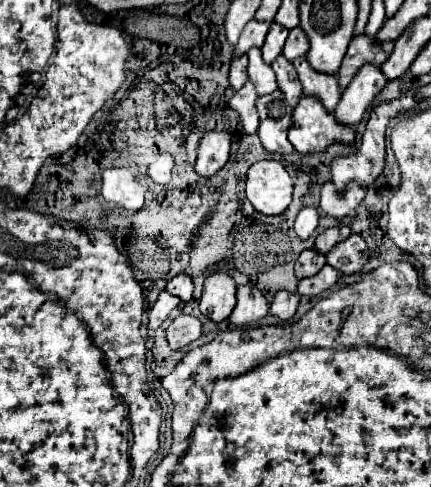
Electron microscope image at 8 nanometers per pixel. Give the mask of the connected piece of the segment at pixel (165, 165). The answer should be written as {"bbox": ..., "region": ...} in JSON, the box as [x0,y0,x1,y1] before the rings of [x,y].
{"bbox":[148,153,174,185],"region":[[[168,153],[160,155],[160,157],[148,167],[148,175],[150,175],[150,179],[152,179],[154,183],[158,183],[158,185],[168,185],[168,183],[170,183],[172,165],[174,165],[172,155],[168,155]]]}

